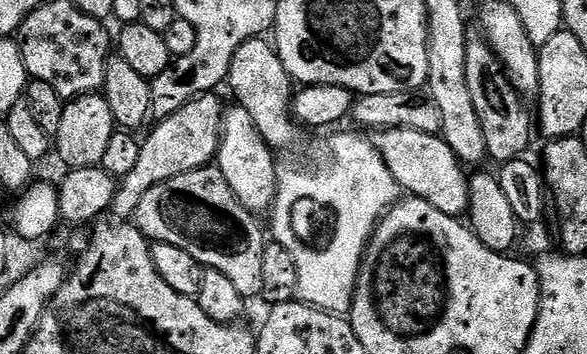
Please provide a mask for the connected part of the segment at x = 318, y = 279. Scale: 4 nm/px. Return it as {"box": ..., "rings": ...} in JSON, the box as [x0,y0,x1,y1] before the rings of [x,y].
{"box":[270,136,402,317],"rings":[[[332,136],[328,140],[328,144],[324,144],[320,148],[320,153],[309,162],[308,168],[303,168],[300,164],[284,164],[281,163],[276,170],[276,201],[272,203],[270,219],[272,219],[272,232],[270,228],[270,236],[275,243],[286,246],[286,250],[290,250],[290,258],[294,258],[294,266],[298,274],[298,290],[297,297],[303,303],[309,304],[311,308],[320,308],[324,312],[332,312],[336,316],[347,317],[352,311],[352,299],[356,293],[356,279],[360,273],[360,263],[364,260],[364,251],[368,248],[368,242],[372,238],[376,225],[380,223],[381,216],[401,199],[402,189],[398,181],[394,178],[394,174],[390,174],[390,170],[386,166],[386,162],[382,162],[380,155],[376,153],[376,147],[372,145],[371,139],[363,140],[360,136]]]}

